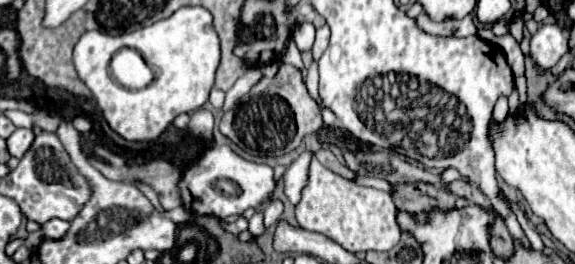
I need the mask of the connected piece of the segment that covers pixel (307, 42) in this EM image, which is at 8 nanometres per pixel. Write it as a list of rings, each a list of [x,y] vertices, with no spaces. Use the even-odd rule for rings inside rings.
[[[310,22],[300,24],[298,30],[294,30],[294,42],[300,52],[310,52],[314,44],[314,26]]]

